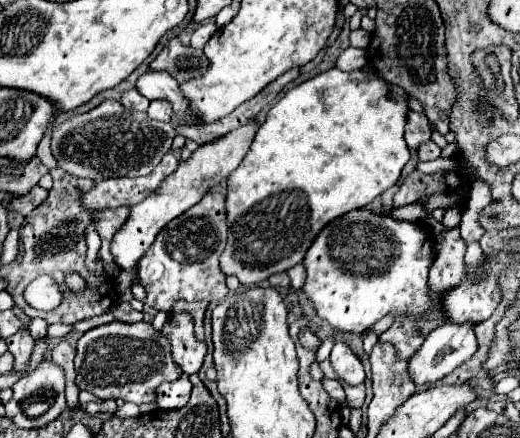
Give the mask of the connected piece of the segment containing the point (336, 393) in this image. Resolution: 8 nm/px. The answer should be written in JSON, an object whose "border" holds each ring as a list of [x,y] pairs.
{"border":[[[324,378],[321,381],[324,389],[326,389],[327,393],[334,399],[338,401],[341,405],[346,400],[346,395],[341,383],[334,379]]]}

